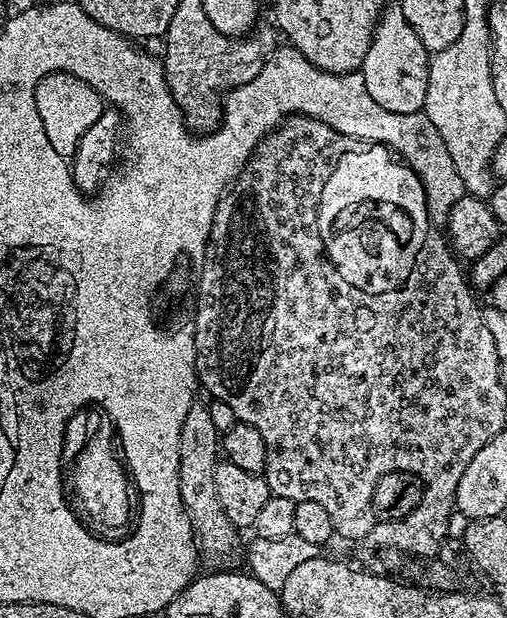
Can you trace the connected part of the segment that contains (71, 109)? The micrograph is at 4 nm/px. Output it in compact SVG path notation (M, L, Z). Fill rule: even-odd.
M53 71L44 75L35 89L35 107L39 119L43 122L44 133L55 153L66 159L72 158L83 134L99 119L105 110L104 98L77 75L65 71Z

